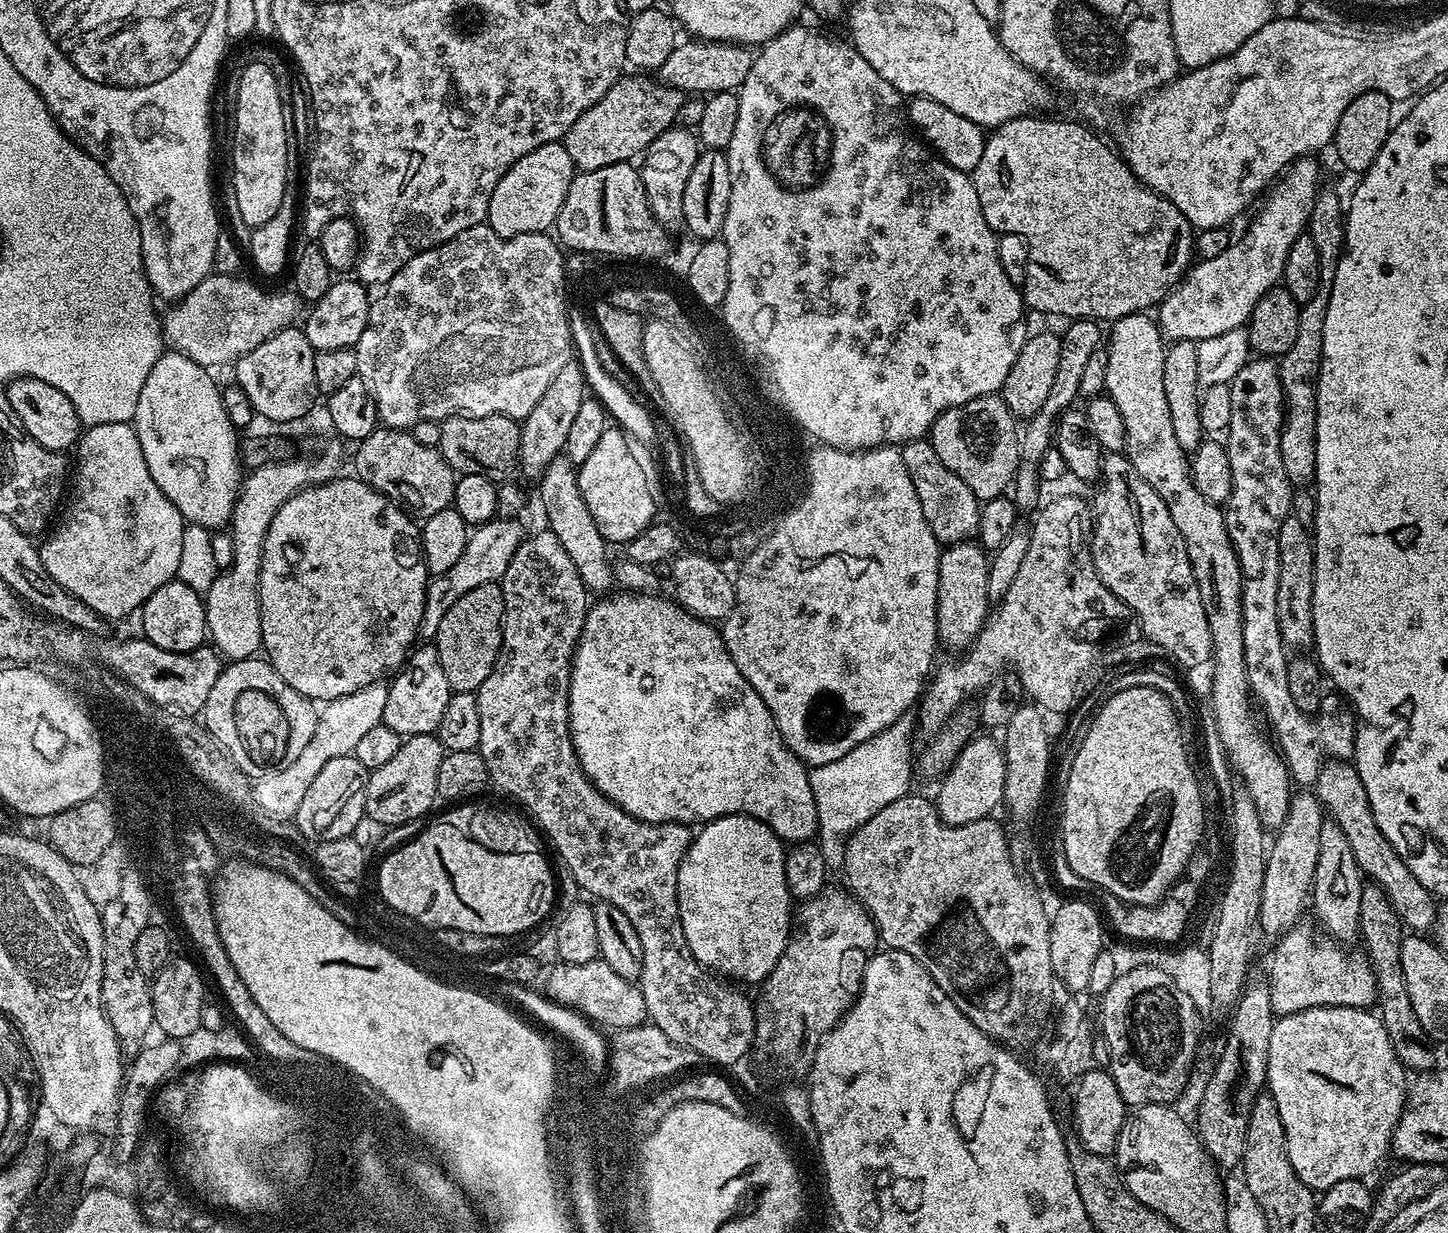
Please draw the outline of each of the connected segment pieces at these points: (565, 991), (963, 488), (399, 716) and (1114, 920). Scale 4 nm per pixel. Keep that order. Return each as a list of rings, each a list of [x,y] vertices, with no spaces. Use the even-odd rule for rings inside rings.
[[[599,958],[581,964],[557,963],[548,976],[546,995],[549,999],[579,1012],[596,1026],[619,1030],[638,1027],[648,1020],[646,1002],[640,993],[639,983],[622,978]]]
[[[921,438],[903,445],[900,457],[906,462],[906,470],[910,470],[910,478],[914,482],[914,494],[918,494],[918,502],[922,506],[922,514],[926,522],[930,522],[930,530],[941,546],[963,544],[971,541],[978,530],[981,501],[976,499],[974,490],[949,470],[938,458],[931,439]]]
[[[435,643],[422,644],[413,647],[408,659],[388,684],[383,724],[390,726],[390,730],[401,738],[436,733],[438,722],[442,722],[442,713],[446,711],[446,702],[450,702],[453,693],[450,682],[446,682],[446,670],[442,670],[442,658],[438,658]]]
[[[1203,850],[1194,852],[1192,860],[1189,861],[1189,865],[1185,869],[1184,877],[1175,882],[1168,895],[1155,906],[1128,904],[1116,895],[1103,893],[1100,898],[1103,906],[1101,906],[1101,909],[1109,927],[1112,926],[1113,930],[1120,935],[1117,937],[1128,942],[1146,940],[1148,942],[1170,944],[1180,939],[1186,930],[1202,886],[1211,874],[1213,866],[1214,864],[1208,853],[1203,852]]]

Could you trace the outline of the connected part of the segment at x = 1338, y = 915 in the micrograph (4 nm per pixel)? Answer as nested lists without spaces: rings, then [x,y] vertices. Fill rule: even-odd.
[[[1331,818],[1325,819],[1319,835],[1317,869],[1314,870],[1314,882],[1310,893],[1310,908],[1316,911],[1320,924],[1333,941],[1345,942],[1356,938],[1360,931],[1360,910],[1362,890],[1366,877],[1361,872],[1354,858],[1354,850],[1350,850],[1350,841],[1346,834]]]

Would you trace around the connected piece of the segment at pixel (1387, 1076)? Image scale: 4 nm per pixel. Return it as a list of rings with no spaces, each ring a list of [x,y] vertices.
[[[1311,1008],[1295,1012],[1289,1016],[1281,1016],[1275,1021],[1273,1033],[1270,1034],[1267,1091],[1278,1102],[1278,1114],[1282,1114],[1282,1126],[1286,1130],[1286,1150],[1290,1154],[1290,1166],[1294,1166],[1294,1174],[1306,1182],[1306,1186],[1323,1194],[1328,1188],[1347,1179],[1363,1181],[1384,1160],[1384,1155],[1389,1155],[1392,1147],[1392,1131],[1404,1109],[1406,1099],[1406,1069],[1400,1063],[1398,1054],[1394,1054],[1394,1046],[1390,1042],[1390,1034],[1386,1034],[1386,1026],[1380,1021],[1375,1011],[1363,1008]]]

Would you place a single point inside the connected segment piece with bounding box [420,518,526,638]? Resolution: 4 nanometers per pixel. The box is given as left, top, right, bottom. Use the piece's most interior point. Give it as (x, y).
(490, 546)

